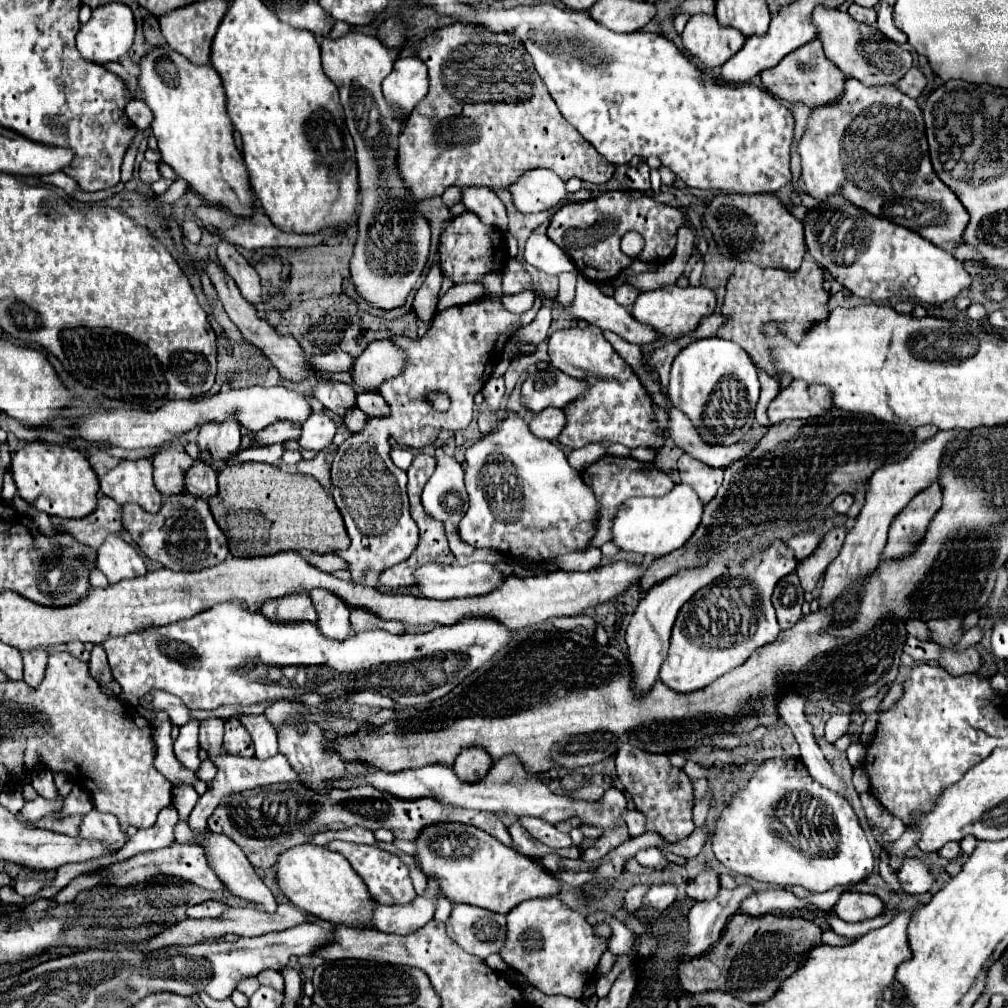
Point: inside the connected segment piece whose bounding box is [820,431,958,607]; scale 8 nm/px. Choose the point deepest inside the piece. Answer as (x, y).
(890, 489)

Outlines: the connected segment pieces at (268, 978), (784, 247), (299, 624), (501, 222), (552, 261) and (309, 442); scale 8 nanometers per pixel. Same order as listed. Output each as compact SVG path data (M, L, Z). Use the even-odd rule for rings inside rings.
M262 971L258 975L258 981L260 981L260 985L268 985L276 991L282 991L282 977L278 971Z
M724 193L724 197L714 195L706 203L704 221L716 241L718 251L724 257L748 261L758 267L774 267L784 271L796 271L804 259L806 253L804 225L772 193L758 195Z
M232 599L232 601L224 601L222 607L210 607L190 619L182 619L182 621L174 621L174 623L168 623L168 625L162 625L162 627L146 627L142 631L136 631L136 633L126 633L126 635L120 635L120 637L108 637L102 641L102 647L108 655L108 663L110 663L110 669L112 669L112 675L114 679L122 685L122 693L120 699L130 705L128 697L140 697L140 693L148 693L148 689L162 689L162 691L168 691L176 697L180 697L184 701L184 705L188 709L206 709L206 711L214 711L218 707L224 707L224 705L256 705L256 703L264 703L266 699L278 699L278 697L290 697L290 695L302 695L302 693L336 693L336 691L374 691L374 693L380 693L380 695L390 695L390 699L398 705L404 705L404 707L420 707L424 703L430 703L434 699L440 699L444 697L446 693L450 693L460 681L464 681L468 675L472 675L476 669L480 669L484 663L488 663L502 647L506 647L508 643L512 643L514 639L514 629L508 629L506 625L502 625L498 619L494 617L462 617L458 619L454 625L436 625L432 627L430 631L404 631L402 635L394 635L390 631L384 631L384 629L370 629L370 631L362 631L362 633L354 633L350 635L348 639L344 641L332 641L330 637L324 637L322 631L318 629L318 623L310 623L310 621L274 621L274 619L268 619L266 615L262 615L260 609L250 609L248 605ZM310 667L316 667L316 675L312 679L312 689L310 689L310 675L308 675L308 669Z
M462 187L462 203L468 211L476 213L480 221L494 227L506 227L506 207L498 195L488 187Z
M532 233L524 247L524 261L544 273L558 275L562 271L576 271L572 265L572 259L554 245L546 235Z
M312 413L312 417L308 417L300 427L298 445L300 445L300 449L308 449L308 451L318 453L328 443L332 443L334 435L336 435L334 421L324 413Z

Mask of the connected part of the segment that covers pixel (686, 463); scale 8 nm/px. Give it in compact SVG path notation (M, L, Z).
M686 453L678 459L678 473L680 473L680 483L692 485L702 503L712 501L718 487L722 485L722 469L708 467L702 461L688 457Z

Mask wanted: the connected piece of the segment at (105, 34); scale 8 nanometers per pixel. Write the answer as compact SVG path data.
M106 3L100 5L98 9L92 11L92 17L86 25L80 27L76 35L76 47L80 55L86 61L94 63L110 63L110 61L120 61L122 55L128 53L134 41L134 17L128 5L124 3Z

